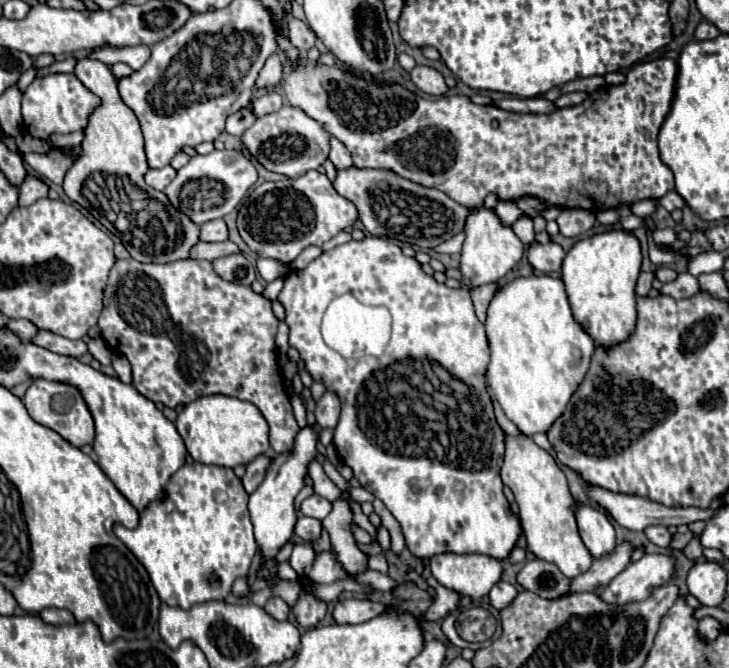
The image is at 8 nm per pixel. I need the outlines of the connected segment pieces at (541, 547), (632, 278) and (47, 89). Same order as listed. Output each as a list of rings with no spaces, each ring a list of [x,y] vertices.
[[[505,435],[501,479],[505,485],[509,485],[509,489],[515,495],[527,547],[535,553],[535,557],[555,563],[561,569],[561,573],[571,579],[589,571],[593,555],[589,553],[589,549],[577,533],[573,521],[575,499],[571,497],[567,479],[563,471],[557,467],[555,459],[527,435]]]
[[[607,231],[583,239],[571,247],[563,261],[561,275],[573,317],[603,349],[613,349],[625,343],[635,329],[635,283],[639,271],[641,247],[627,231]]]
[[[51,73],[37,77],[23,93],[23,127],[37,139],[47,139],[53,133],[73,133],[87,127],[91,113],[99,105],[101,99],[93,95],[75,73]]]

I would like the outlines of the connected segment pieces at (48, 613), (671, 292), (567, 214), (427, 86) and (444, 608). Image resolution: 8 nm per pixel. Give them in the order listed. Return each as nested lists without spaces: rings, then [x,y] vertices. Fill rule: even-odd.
[[[43,609],[39,617],[49,625],[73,625],[75,617],[65,609]]]
[[[679,273],[675,281],[671,283],[665,283],[661,287],[661,293],[663,295],[669,295],[673,299],[685,299],[685,297],[691,297],[699,291],[699,285],[697,285],[697,279],[689,273]]]
[[[561,211],[561,215],[555,221],[563,237],[577,237],[593,227],[595,215],[591,211]]]
[[[415,65],[415,69],[411,71],[411,79],[421,91],[435,95],[435,97],[441,97],[449,91],[443,75],[437,69],[427,67],[427,65]]]
[[[425,561],[425,579],[431,587],[435,587],[437,591],[437,597],[433,601],[433,605],[427,609],[427,613],[423,615],[421,621],[437,621],[437,619],[443,619],[445,615],[449,615],[455,607],[457,607],[457,601],[459,601],[459,595],[447,587],[441,587],[429,573],[427,569],[427,561]]]

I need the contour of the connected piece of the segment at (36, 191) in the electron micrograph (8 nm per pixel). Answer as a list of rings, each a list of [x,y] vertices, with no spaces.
[[[27,175],[27,179],[23,181],[23,185],[19,187],[19,201],[17,207],[27,207],[31,203],[35,203],[37,199],[47,197],[47,185],[41,183],[37,177]]]

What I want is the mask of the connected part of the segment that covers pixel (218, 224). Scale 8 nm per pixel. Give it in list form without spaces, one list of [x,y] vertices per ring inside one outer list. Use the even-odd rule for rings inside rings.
[[[213,219],[201,225],[201,241],[227,241],[227,225],[223,219]]]

